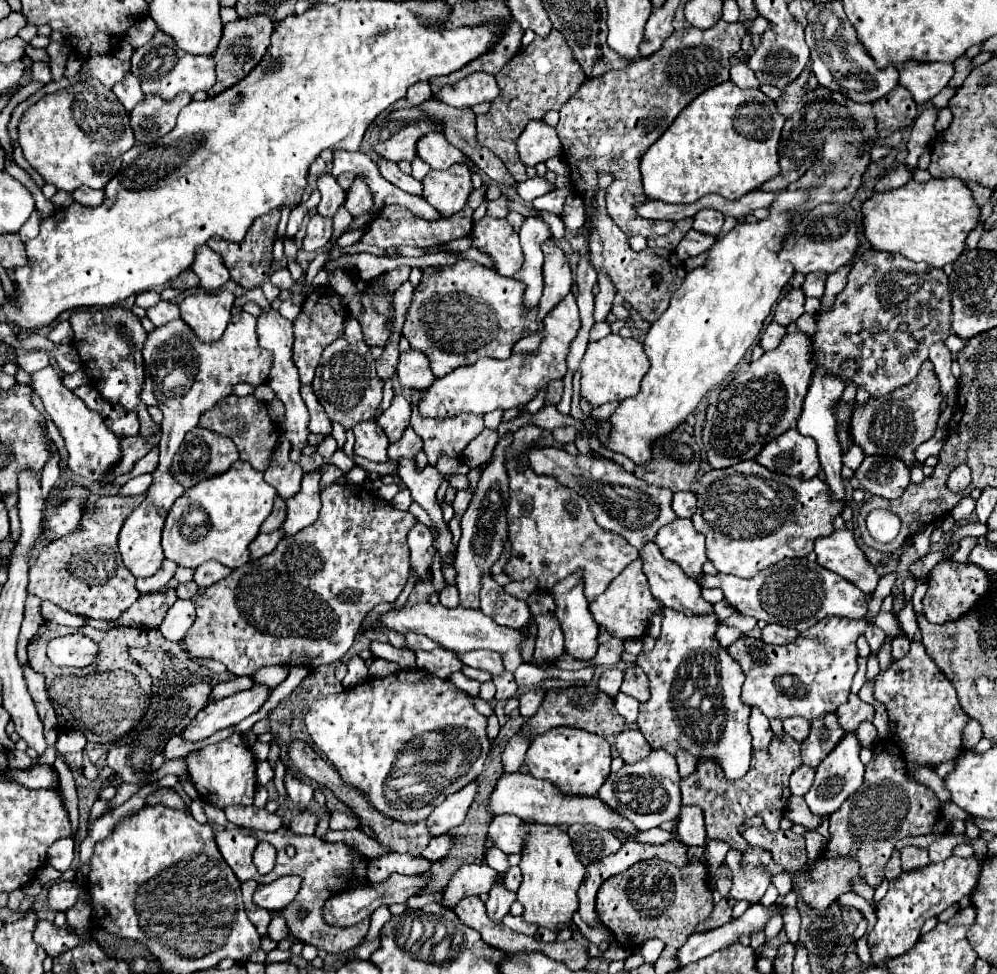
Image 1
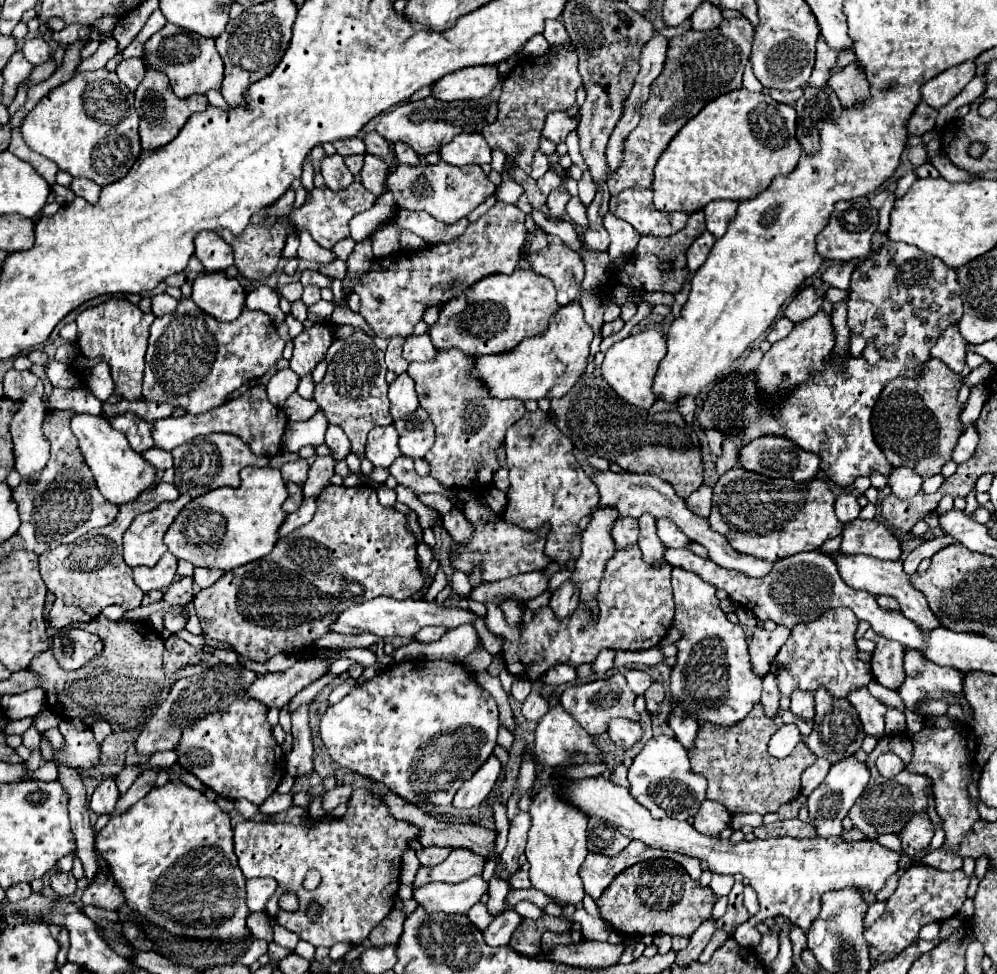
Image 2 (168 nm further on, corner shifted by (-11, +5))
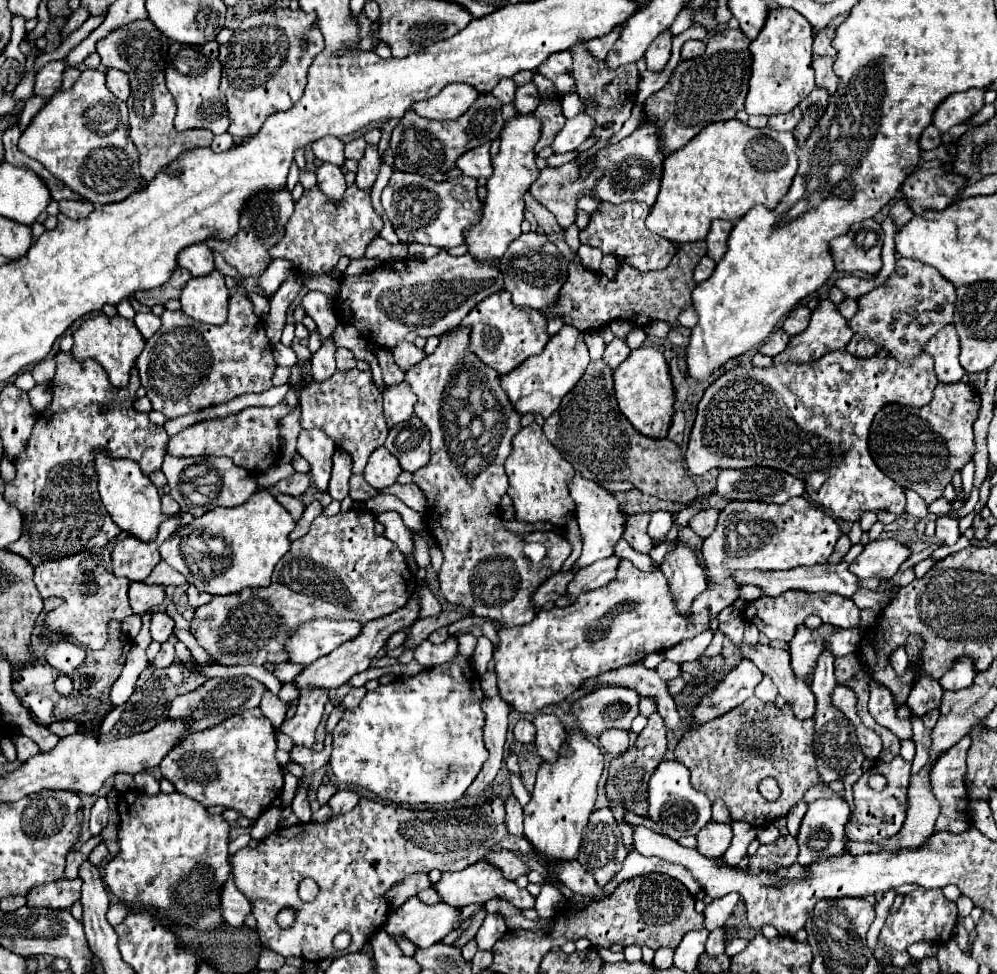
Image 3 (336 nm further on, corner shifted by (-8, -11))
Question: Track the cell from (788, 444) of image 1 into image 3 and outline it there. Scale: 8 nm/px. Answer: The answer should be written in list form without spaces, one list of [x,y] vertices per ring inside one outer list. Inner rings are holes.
[[[725,468],[717,480],[719,496],[727,500],[761,500],[785,504],[789,498],[805,494],[805,482],[773,468]]]

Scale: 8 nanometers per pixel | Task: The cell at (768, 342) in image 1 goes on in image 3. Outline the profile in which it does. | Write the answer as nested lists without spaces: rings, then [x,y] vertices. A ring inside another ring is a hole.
[[[777,330],[777,332],[759,348],[759,352],[765,354],[765,356],[777,356],[779,352],[785,350],[787,344],[789,344],[789,336],[787,336],[783,330]]]

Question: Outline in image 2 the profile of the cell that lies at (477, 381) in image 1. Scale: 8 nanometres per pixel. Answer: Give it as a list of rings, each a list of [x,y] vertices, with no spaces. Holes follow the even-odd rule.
[[[570,302],[552,316],[550,326],[544,334],[526,338],[510,352],[480,356],[472,374],[480,376],[490,394],[496,398],[516,398],[522,402],[562,398],[586,370],[592,336],[592,328],[586,324],[580,304]]]

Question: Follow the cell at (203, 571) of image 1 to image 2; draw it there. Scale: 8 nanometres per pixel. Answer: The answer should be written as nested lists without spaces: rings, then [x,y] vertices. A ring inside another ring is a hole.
[[[194,568],[194,576],[192,576],[192,580],[194,580],[194,584],[198,584],[200,588],[208,588],[208,586],[212,586],[222,574],[224,574],[224,572],[220,572],[220,570]]]

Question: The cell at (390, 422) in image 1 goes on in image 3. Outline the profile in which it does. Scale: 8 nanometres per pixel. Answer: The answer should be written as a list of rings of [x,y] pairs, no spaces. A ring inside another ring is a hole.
[[[397,384],[389,386],[383,394],[383,410],[387,426],[393,428],[401,422],[409,422],[413,416],[413,404],[417,402],[415,394],[411,392],[409,384]]]

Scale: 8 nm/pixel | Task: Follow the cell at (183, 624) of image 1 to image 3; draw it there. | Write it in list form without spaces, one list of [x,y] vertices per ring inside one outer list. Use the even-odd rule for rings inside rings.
[[[155,612],[153,620],[151,620],[151,636],[155,642],[163,644],[173,628],[173,620],[169,620],[169,616],[165,616],[165,612]]]

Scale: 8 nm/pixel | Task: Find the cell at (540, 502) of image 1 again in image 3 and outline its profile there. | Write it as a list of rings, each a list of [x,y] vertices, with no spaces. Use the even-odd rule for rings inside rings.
[[[539,424],[521,428],[513,438],[513,450],[505,460],[505,472],[509,476],[509,498],[513,500],[515,520],[519,522],[551,522],[559,532],[567,528],[567,522],[575,516],[577,504],[569,494],[569,482],[573,480],[573,466],[561,456],[561,452],[545,438]]]

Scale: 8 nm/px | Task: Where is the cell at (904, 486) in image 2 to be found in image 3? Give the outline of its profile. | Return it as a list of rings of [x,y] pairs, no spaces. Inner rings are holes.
[[[905,490],[907,496],[907,504],[905,504],[905,514],[913,516],[913,518],[927,518],[927,504],[921,500],[921,496],[913,490]]]

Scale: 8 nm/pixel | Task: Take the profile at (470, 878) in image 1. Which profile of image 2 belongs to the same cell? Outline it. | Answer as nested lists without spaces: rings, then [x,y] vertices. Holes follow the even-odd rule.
[[[472,876],[460,884],[426,884],[414,888],[412,898],[424,912],[444,912],[444,914],[466,914],[480,896],[488,890],[482,876]]]

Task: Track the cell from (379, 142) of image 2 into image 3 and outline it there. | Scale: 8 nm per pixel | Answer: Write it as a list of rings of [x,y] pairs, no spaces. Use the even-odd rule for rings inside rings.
[[[359,136],[359,138],[353,138],[345,144],[345,156],[347,158],[353,158],[353,160],[361,160],[363,158],[363,152],[367,148],[367,142]]]

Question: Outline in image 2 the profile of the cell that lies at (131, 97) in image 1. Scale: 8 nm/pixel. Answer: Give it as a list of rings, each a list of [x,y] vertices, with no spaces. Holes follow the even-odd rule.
[[[124,58],[116,66],[116,74],[118,74],[120,82],[124,82],[128,86],[128,90],[134,92],[136,86],[140,84],[140,80],[144,78],[144,60],[142,58]]]

